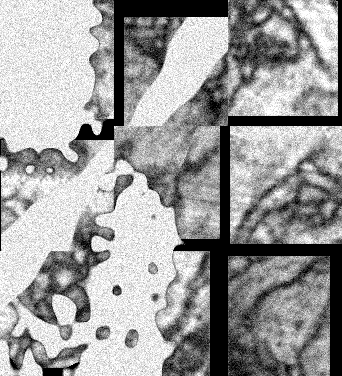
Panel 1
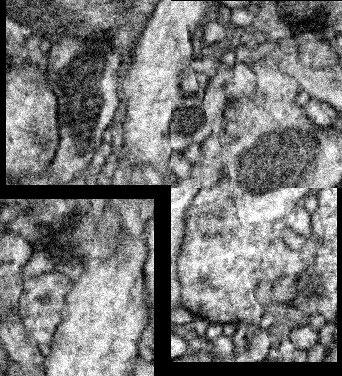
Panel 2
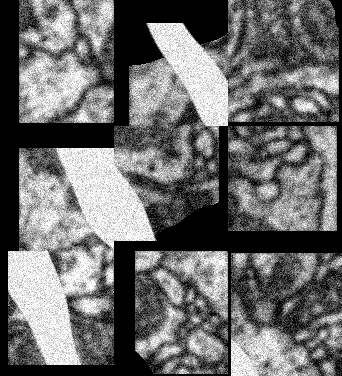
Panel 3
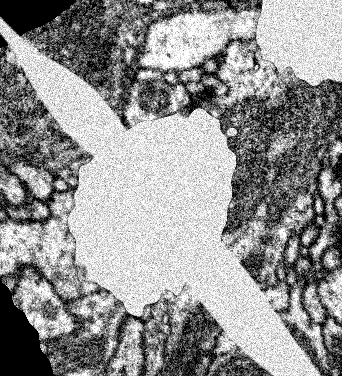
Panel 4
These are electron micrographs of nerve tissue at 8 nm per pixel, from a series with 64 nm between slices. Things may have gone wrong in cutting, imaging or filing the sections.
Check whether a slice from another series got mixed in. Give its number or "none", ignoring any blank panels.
none

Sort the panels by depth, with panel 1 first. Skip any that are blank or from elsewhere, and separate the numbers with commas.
1, 2, 3, 4

